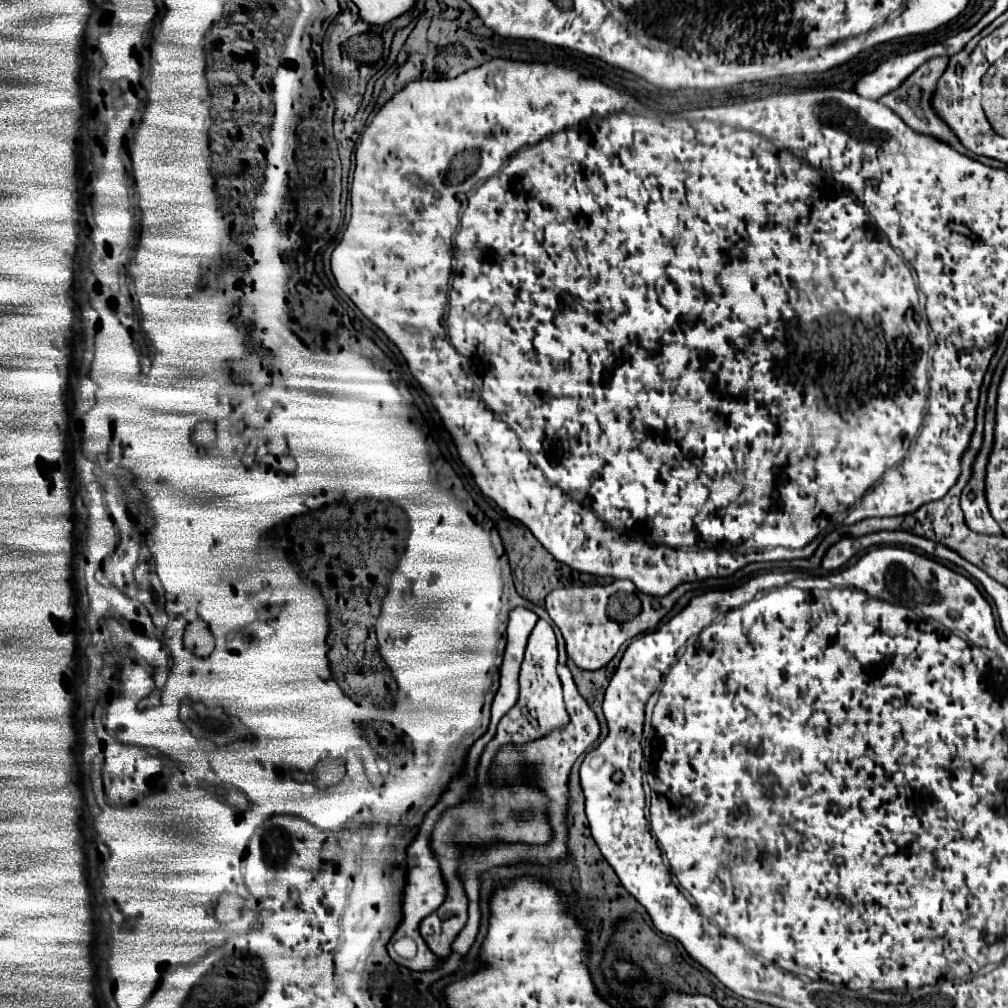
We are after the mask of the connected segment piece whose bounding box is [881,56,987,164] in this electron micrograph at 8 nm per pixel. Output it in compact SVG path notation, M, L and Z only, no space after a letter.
M935 56L935 58L927 60L927 62L921 64L897 90L885 94L885 96L881 98L881 104L885 104L887 108L891 108L891 110L893 110L909 128L913 128L915 132L919 132L919 134L929 134L929 136L933 136L933 138L937 138L937 140L949 144L949 146L955 148L957 152L961 152L961 154L965 154L965 156L971 156L971 158L975 158L975 160L987 164L987 158L985 158L985 156L977 156L977 154L969 152L967 148L963 148L961 142L955 138L955 134L949 130L949 126L947 126L945 122L941 122L941 118L937 118L937 114L935 114L933 108L929 106L929 98L933 96L933 90L935 90L935 84L937 84L939 76L941 76L941 74L945 72L945 68L947 68L947 62L949 62L947 56Z

